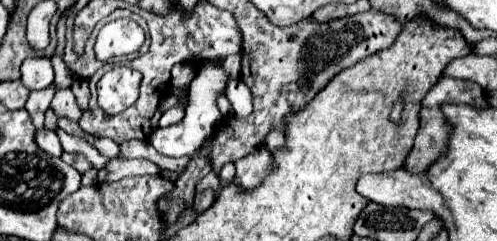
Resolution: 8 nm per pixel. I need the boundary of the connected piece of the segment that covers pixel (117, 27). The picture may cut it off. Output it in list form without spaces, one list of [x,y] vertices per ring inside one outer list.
[[[116,19],[106,23],[96,37],[96,57],[108,61],[114,57],[124,57],[136,53],[144,43],[142,27],[132,19]]]

